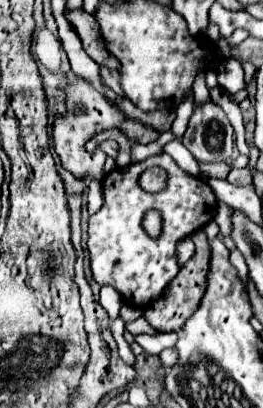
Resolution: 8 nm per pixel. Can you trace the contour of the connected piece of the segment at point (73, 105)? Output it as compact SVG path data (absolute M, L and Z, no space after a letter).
M72 75L72 77L66 79L64 93L66 93L66 101L64 101L66 115L54 119L54 125L56 125L56 129L58 129L60 135L54 135L54 131L52 131L52 141L54 141L54 151L58 153L62 167L66 171L70 171L78 179L90 177L94 181L100 181L104 177L104 153L100 149L96 149L94 155L88 155L84 151L84 143L94 133L98 133L100 129L118 127L124 133L128 133L132 139L136 139L138 143L150 143L150 141L154 141L158 137L158 133L152 131L150 127L146 127L146 125L142 125L138 121L130 121L128 117L124 117L120 113L120 109L114 107L98 89L94 89L94 85L90 81L78 77L78 75Z

